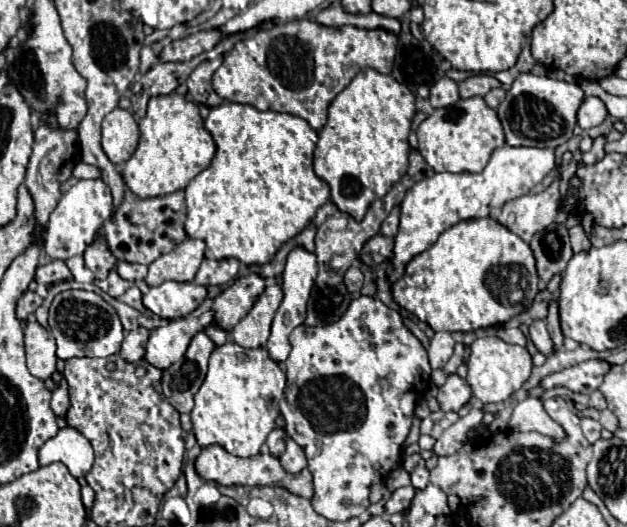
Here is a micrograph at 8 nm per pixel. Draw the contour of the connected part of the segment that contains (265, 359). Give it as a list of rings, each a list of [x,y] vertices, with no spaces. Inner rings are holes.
[[[230,340],[216,346],[208,360],[206,380],[196,392],[196,406],[190,414],[198,444],[202,448],[218,444],[240,458],[256,456],[280,414],[278,402],[284,386],[286,374],[264,348],[246,350]]]

